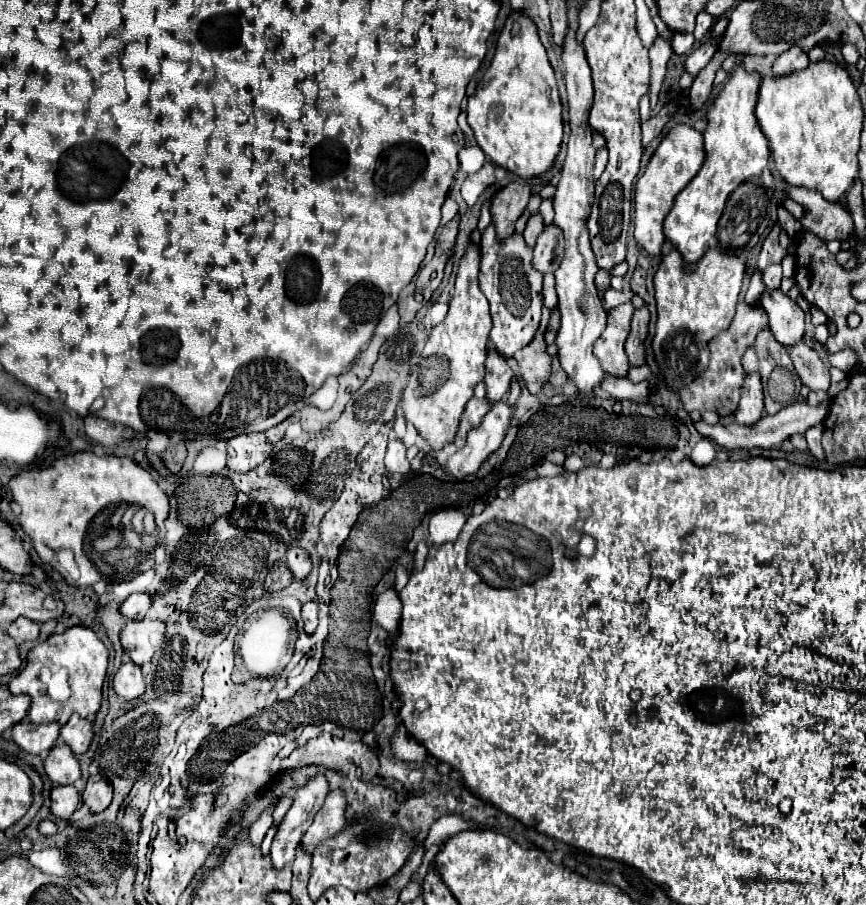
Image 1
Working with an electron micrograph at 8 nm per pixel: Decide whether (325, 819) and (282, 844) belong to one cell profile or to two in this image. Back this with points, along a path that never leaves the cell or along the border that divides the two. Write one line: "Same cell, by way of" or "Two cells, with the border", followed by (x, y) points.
Two cells, with the border (303, 846), (302, 840), (304, 840), (305, 833), (313, 824), (315, 815), (323, 806), (323, 803), (325, 803), (330, 790)

